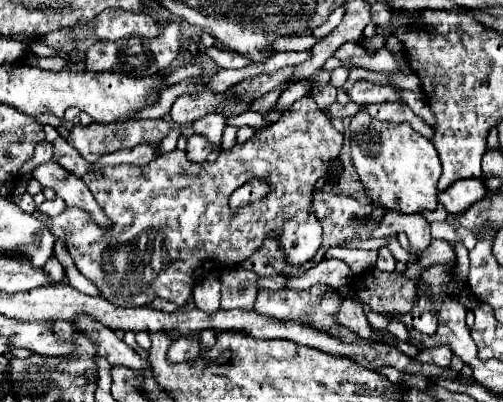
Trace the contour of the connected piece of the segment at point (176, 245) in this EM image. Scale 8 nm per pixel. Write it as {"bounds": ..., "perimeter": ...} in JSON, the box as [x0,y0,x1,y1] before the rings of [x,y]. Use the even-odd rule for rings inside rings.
{"bounds":[50,96,344,306],"perimeter":[[[308,96],[294,102],[278,122],[260,128],[252,138],[244,144],[234,144],[230,150],[220,150],[216,162],[194,164],[186,160],[184,152],[170,152],[158,156],[146,166],[130,166],[120,164],[114,168],[94,170],[92,164],[84,162],[80,154],[62,138],[54,140],[54,160],[76,174],[90,188],[96,202],[100,202],[104,214],[112,220],[112,230],[100,230],[84,210],[66,208],[64,214],[50,220],[52,234],[66,242],[66,248],[76,264],[76,268],[96,284],[100,296],[116,306],[146,306],[152,298],[166,298],[178,306],[184,306],[192,294],[192,288],[198,276],[208,274],[214,268],[230,268],[246,260],[254,250],[258,250],[268,238],[278,240],[278,248],[284,254],[286,264],[302,266],[312,260],[322,244],[322,222],[312,212],[312,192],[320,176],[326,174],[332,160],[338,158],[344,144],[344,136],[332,126],[330,118],[322,114],[316,102]],[[250,178],[266,178],[272,184],[272,194],[266,198],[248,204],[232,214],[228,206],[230,194],[246,184]]]}

